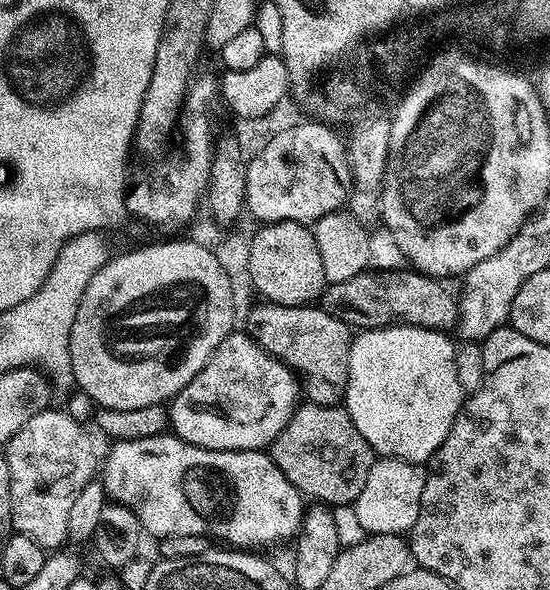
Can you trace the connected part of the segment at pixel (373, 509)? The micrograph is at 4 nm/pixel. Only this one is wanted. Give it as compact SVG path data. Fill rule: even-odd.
M378 457L374 461L371 472L367 472L367 481L363 483L363 492L359 492L356 502L352 503L355 516L359 516L359 524L363 524L366 535L404 535L412 530L423 500L426 473L424 465L398 458Z

